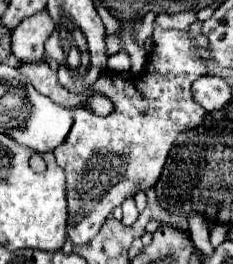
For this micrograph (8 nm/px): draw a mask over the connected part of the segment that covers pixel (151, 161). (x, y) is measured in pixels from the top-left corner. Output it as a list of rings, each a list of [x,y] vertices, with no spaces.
[[[157,25],[151,39],[155,45],[147,57],[145,71],[139,77],[123,79],[119,73],[109,71],[103,73],[107,77],[99,77],[99,81],[91,87],[91,95],[103,93],[115,103],[113,113],[107,117],[97,117],[87,109],[79,109],[79,105],[89,99],[87,93],[67,93],[67,89],[63,89],[57,81],[57,71],[49,69],[49,65],[19,65],[19,71],[39,93],[67,109],[73,109],[75,123],[71,133],[53,153],[67,177],[67,237],[75,245],[91,241],[109,213],[127,197],[153,187],[161,175],[175,137],[181,131],[195,129],[203,123],[205,111],[193,101],[191,85],[195,79],[209,75],[209,71],[203,57],[195,49],[193,39],[187,31],[161,29]]]

